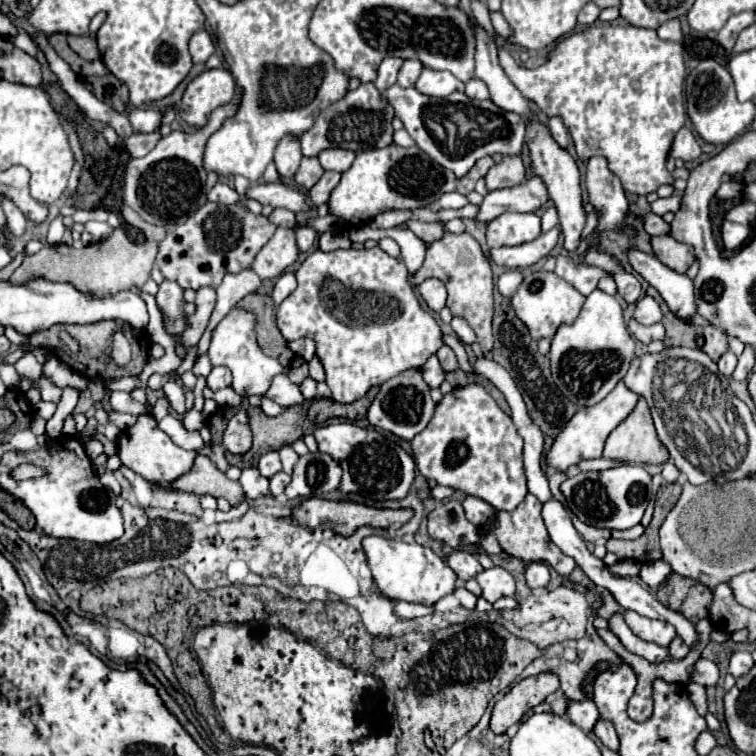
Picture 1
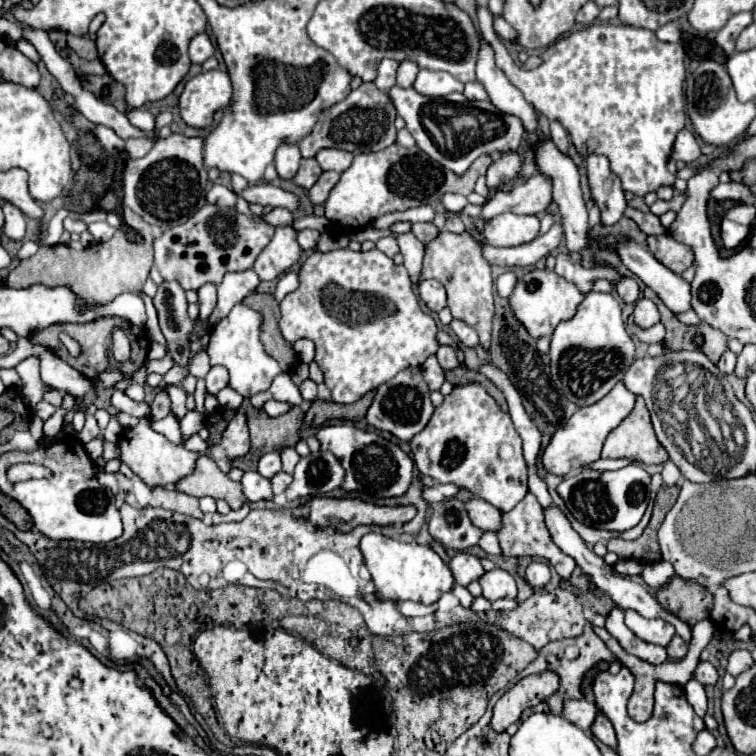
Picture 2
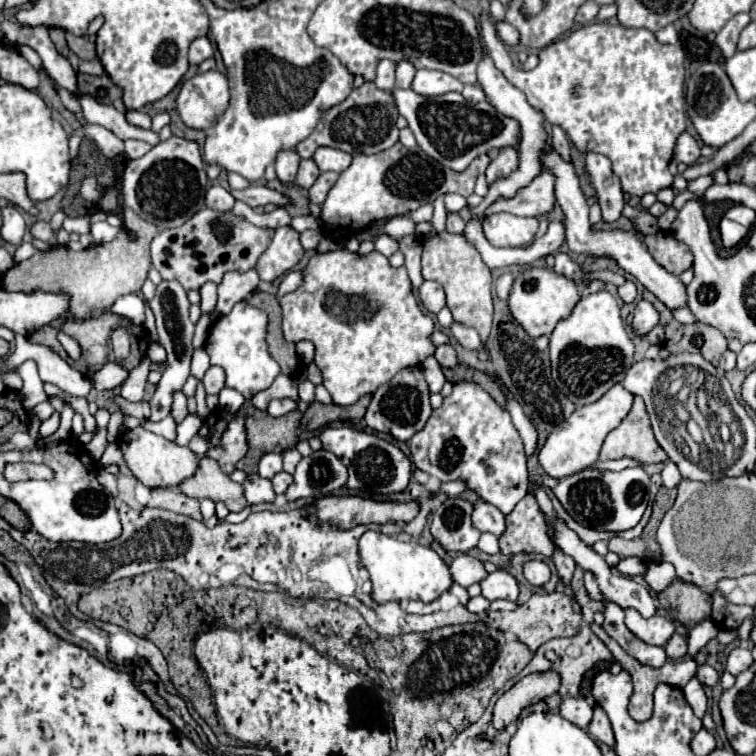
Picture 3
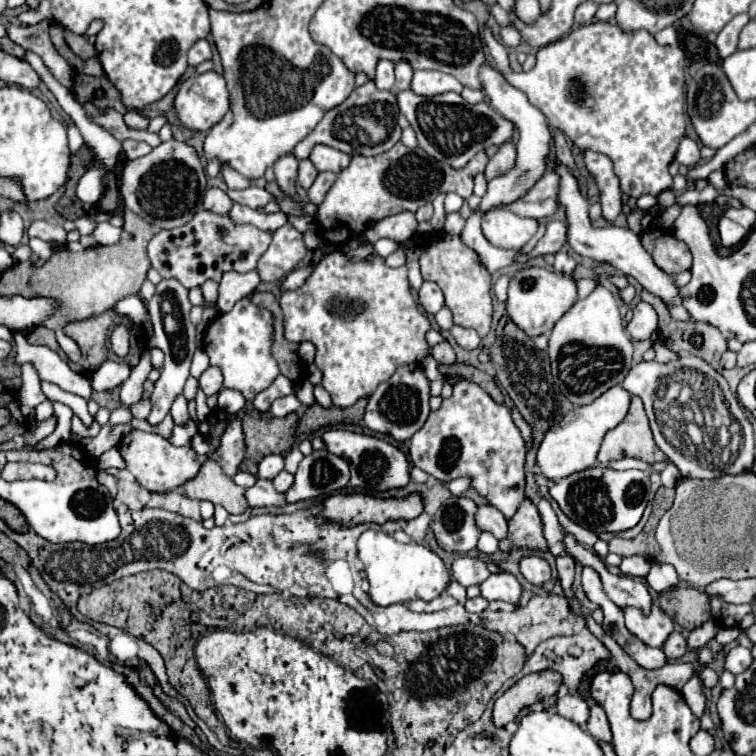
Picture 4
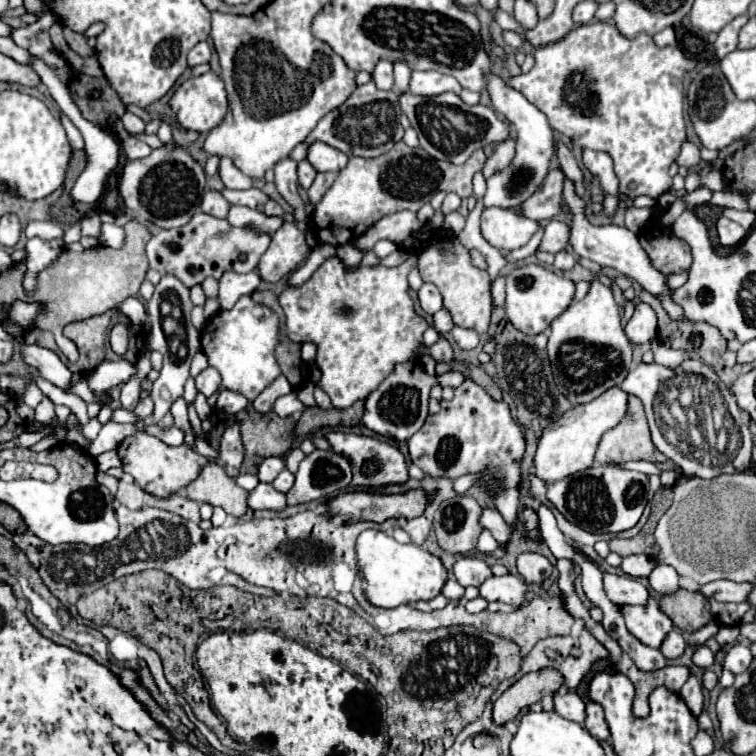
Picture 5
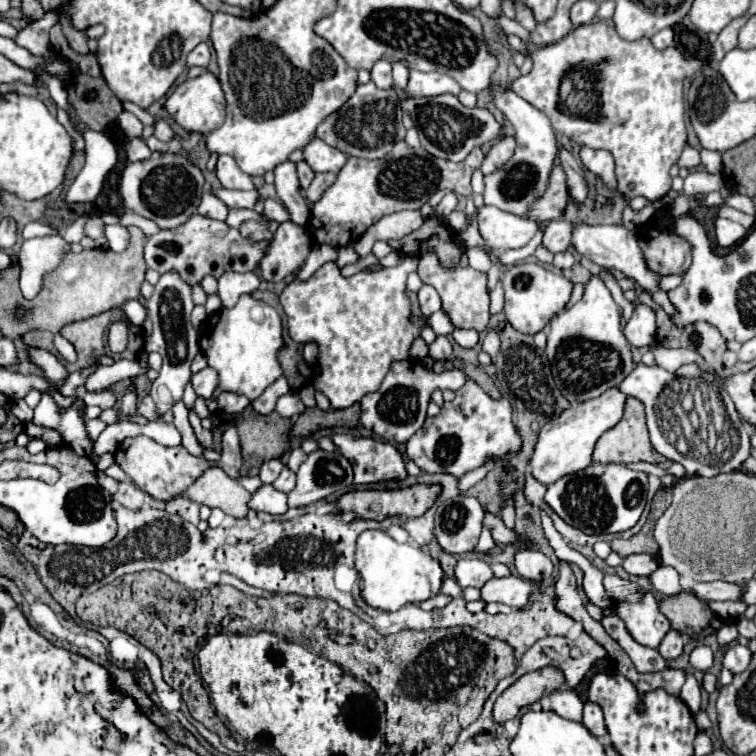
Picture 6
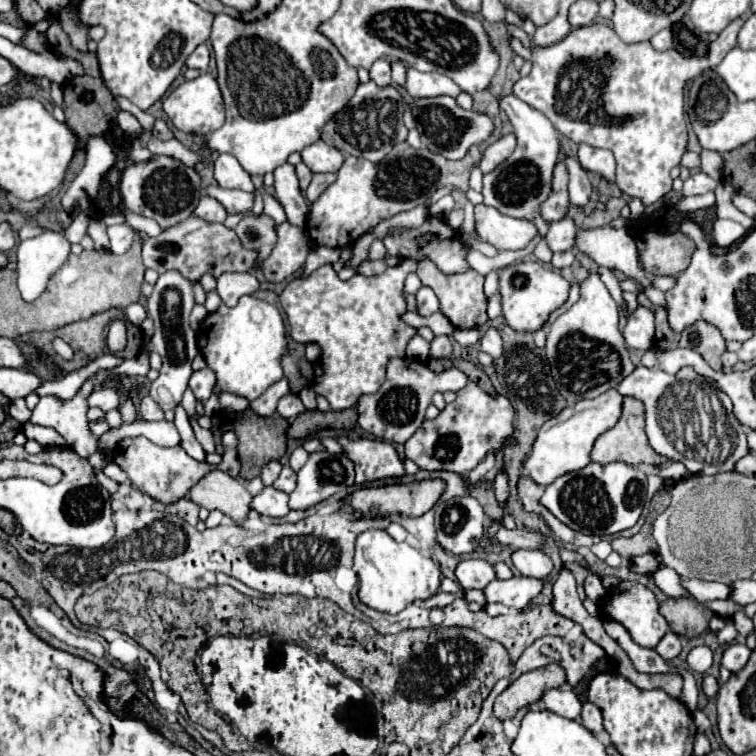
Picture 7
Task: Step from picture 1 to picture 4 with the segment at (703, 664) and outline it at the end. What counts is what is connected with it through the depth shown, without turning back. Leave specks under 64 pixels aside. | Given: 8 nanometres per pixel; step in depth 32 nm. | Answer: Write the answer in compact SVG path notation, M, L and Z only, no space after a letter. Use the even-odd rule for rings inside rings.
M704 666L704 668L700 670L698 678L700 678L700 680L702 680L702 684L704 684L704 686L708 686L708 688L712 688L712 686L716 686L716 684L718 684L718 674L716 674L712 668L708 668L708 666Z

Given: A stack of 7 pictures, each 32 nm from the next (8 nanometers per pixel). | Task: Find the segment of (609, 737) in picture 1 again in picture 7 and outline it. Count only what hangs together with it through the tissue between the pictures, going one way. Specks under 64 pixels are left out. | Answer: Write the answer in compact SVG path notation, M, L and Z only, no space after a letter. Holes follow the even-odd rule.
M584 702L584 706L582 706L582 724L584 724L592 734L604 732L602 712L600 712L600 708L596 708L596 704Z

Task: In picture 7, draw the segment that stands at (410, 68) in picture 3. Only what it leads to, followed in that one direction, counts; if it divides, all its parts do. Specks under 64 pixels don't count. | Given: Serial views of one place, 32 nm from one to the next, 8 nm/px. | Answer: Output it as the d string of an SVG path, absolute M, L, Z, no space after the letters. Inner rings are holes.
M402 62L392 64L392 82L394 82L394 86L404 88L404 84L406 84L406 66Z

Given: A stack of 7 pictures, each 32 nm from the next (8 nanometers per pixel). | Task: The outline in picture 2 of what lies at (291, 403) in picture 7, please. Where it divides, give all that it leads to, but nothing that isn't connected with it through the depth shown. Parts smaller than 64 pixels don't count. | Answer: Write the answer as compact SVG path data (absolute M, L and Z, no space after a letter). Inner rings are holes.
M276 400L264 402L264 412L266 412L268 416L280 416L280 414L288 412L290 408L292 408L290 404L282 404L282 402L276 402Z

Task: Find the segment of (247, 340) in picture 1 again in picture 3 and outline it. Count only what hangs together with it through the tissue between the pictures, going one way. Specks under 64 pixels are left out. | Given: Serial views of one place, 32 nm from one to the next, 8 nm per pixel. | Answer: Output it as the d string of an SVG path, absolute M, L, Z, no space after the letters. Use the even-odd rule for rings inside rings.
M238 302L230 314L218 318L208 330L204 350L210 356L210 364L218 364L226 370L226 386L238 390L244 398L266 390L280 374L278 362L266 350L266 312L246 302Z

